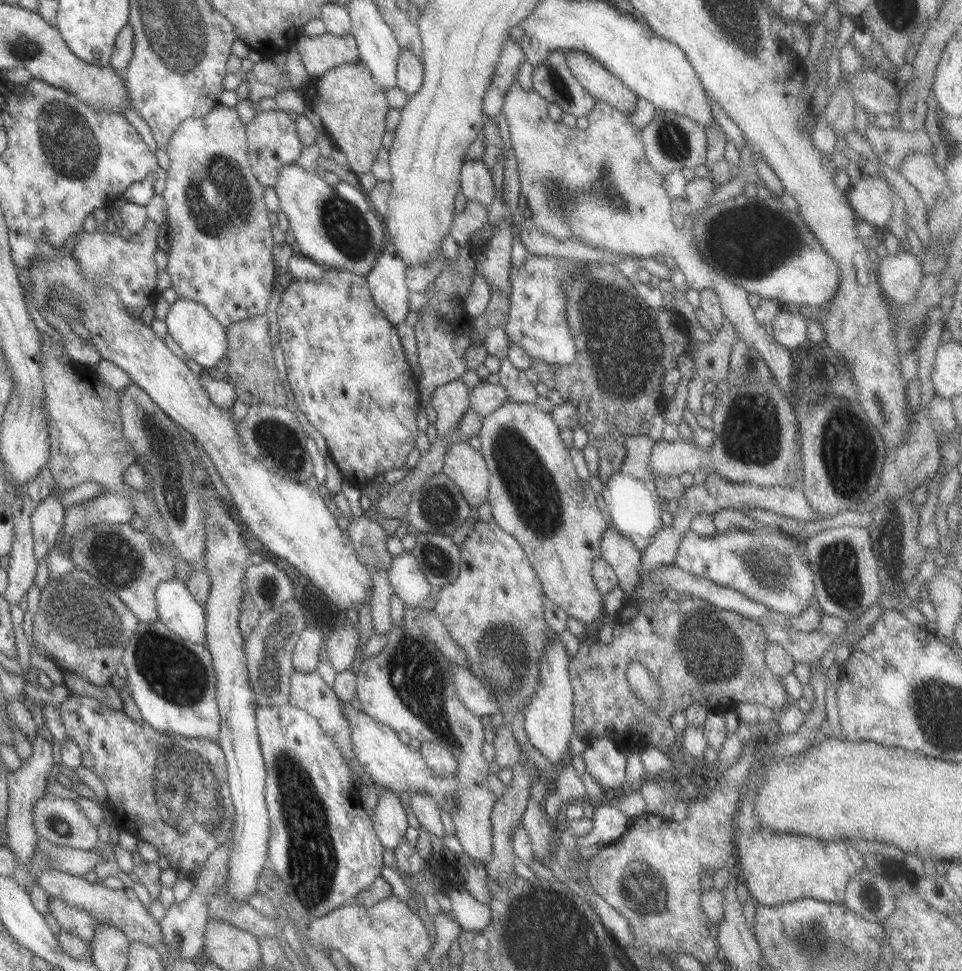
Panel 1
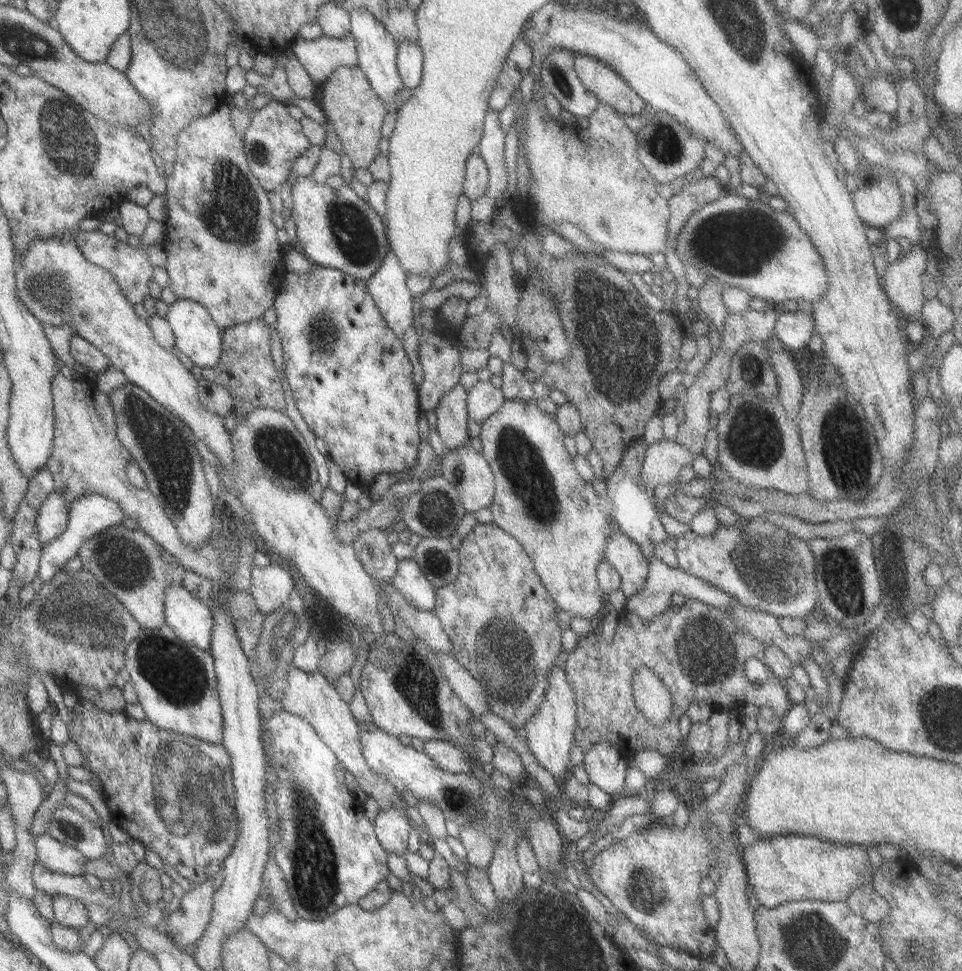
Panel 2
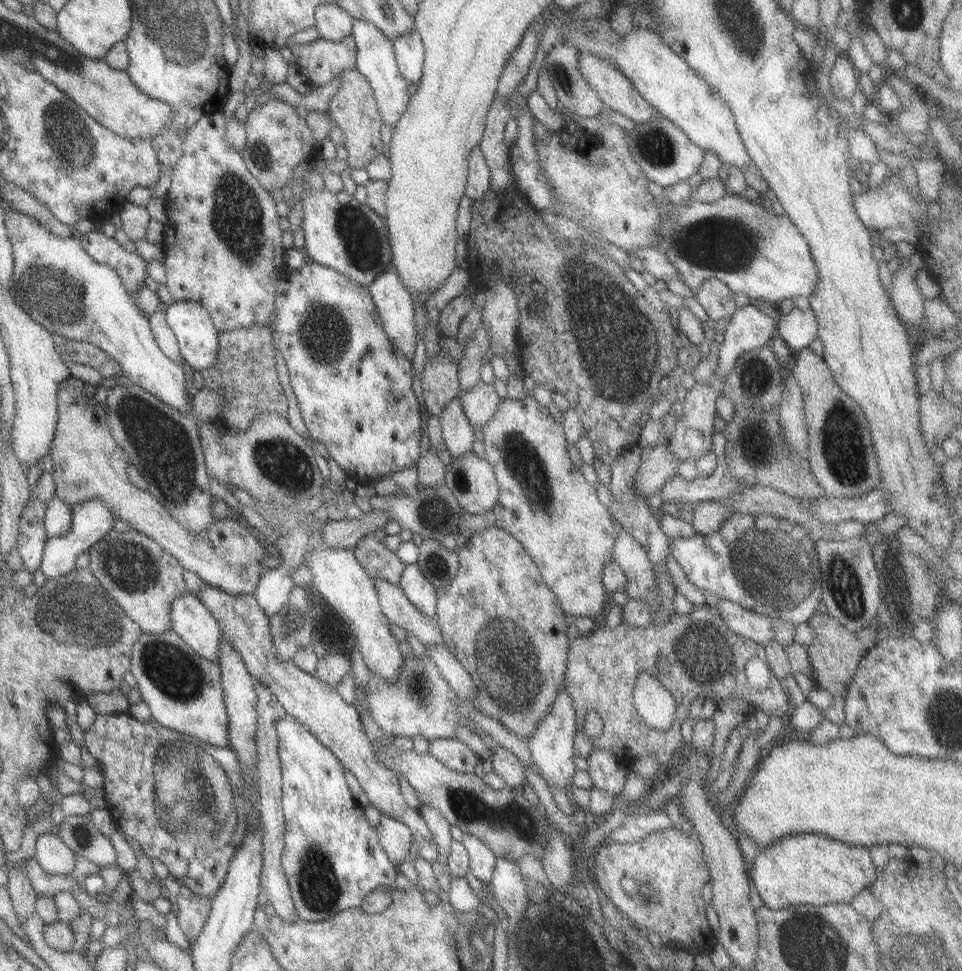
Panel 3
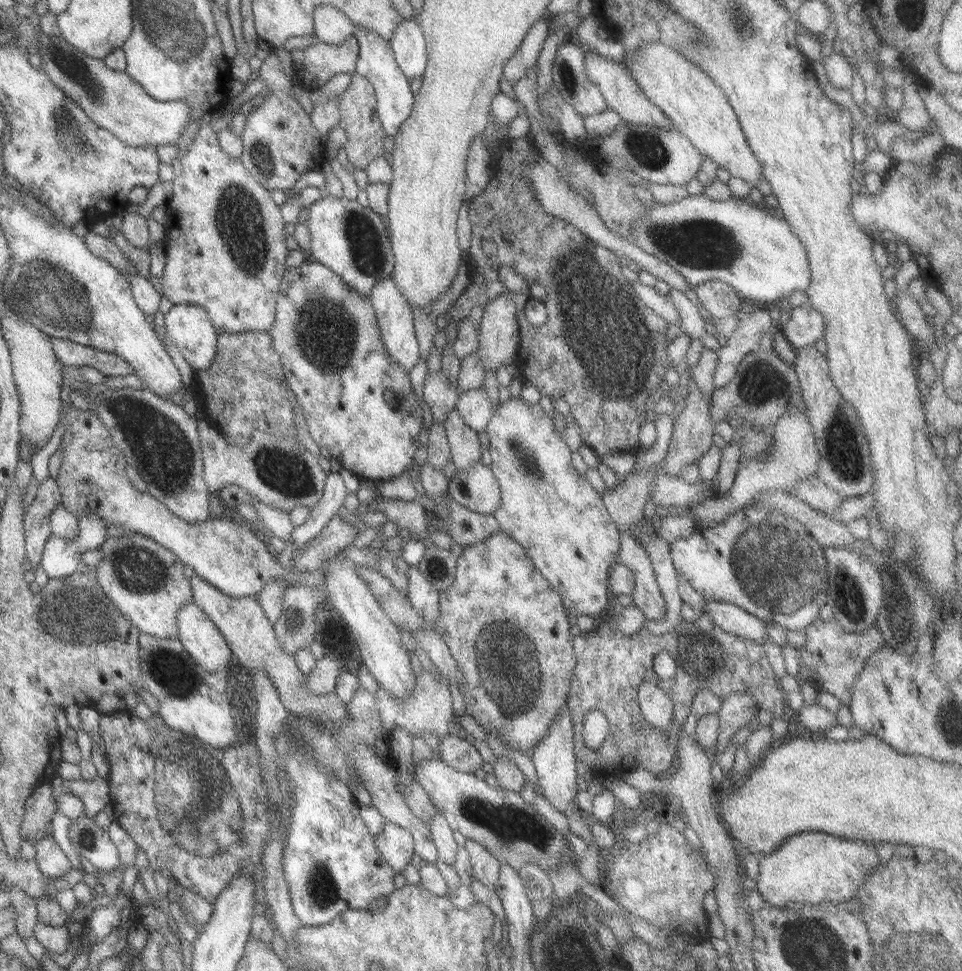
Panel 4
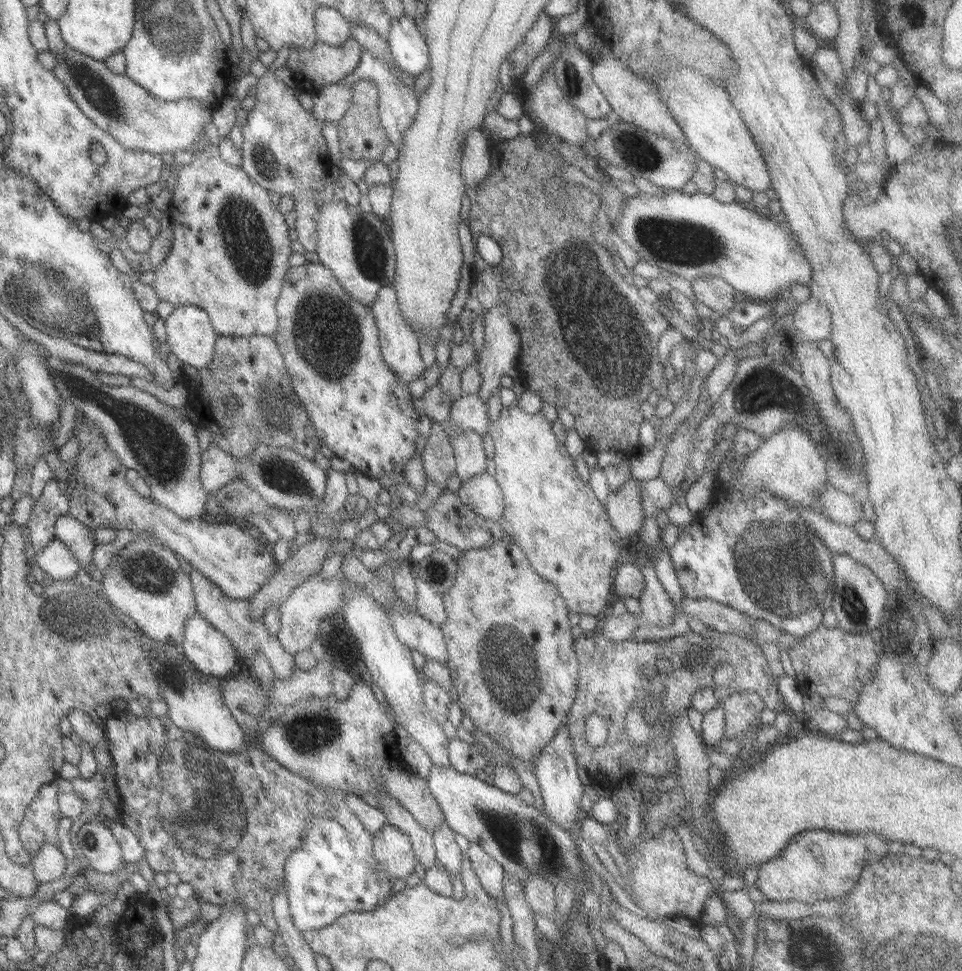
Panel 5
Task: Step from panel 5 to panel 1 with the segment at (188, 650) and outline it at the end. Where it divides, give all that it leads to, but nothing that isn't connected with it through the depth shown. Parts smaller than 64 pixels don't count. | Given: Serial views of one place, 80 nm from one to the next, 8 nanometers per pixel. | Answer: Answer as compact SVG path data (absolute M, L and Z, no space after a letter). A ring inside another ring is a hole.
M177 579L160 582L154 599L158 621L173 634L193 644L205 643L204 605L199 604Z

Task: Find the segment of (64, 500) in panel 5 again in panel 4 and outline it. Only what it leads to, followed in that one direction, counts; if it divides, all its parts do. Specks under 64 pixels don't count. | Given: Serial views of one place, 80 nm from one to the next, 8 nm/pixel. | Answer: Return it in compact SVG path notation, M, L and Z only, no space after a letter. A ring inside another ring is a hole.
M47 477L37 485L33 501L25 507L22 516L24 558L27 558L33 567L36 567L40 561L45 541L52 536L49 515L60 505L58 486L53 479Z

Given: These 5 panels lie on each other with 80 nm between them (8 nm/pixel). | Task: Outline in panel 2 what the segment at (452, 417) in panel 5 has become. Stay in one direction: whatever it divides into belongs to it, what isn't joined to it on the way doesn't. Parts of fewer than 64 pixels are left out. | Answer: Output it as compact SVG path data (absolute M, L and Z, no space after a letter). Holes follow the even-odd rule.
M477 381L466 391L466 413L468 418L482 423L491 413L494 413L504 401L499 388L489 381Z

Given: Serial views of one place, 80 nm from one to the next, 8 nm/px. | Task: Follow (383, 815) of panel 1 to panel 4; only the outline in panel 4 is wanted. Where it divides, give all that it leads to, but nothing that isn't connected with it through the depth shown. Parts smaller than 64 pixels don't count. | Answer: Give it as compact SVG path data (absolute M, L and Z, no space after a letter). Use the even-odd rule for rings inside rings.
M384 821L379 834L374 836L374 845L382 861L394 874L402 873L414 853L414 844L409 831L392 822Z

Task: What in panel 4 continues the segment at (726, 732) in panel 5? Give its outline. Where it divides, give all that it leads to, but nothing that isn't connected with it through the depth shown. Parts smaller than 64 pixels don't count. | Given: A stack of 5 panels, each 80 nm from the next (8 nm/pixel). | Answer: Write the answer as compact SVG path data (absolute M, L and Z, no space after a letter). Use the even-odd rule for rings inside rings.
M732 693L725 696L715 715L719 720L719 725L716 746L711 754L723 752L731 743L736 731L741 727L746 727L747 723L756 720L758 709L757 701L749 694Z

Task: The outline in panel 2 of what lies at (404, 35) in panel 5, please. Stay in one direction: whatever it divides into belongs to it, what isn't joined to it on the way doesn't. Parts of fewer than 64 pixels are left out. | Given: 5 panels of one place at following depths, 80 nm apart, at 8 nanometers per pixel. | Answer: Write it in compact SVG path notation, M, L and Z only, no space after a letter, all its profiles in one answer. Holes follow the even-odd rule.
M413 41L396 43L396 69L402 85L413 90L422 73L422 54L419 45Z

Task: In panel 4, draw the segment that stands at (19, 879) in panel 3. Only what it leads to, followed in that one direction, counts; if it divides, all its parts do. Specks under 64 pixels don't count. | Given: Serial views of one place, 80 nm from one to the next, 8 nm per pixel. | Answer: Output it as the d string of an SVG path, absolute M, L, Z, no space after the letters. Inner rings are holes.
M9 888L9 905L15 911L16 932L21 939L33 936L33 927L37 922L35 899L29 898L20 888Z

